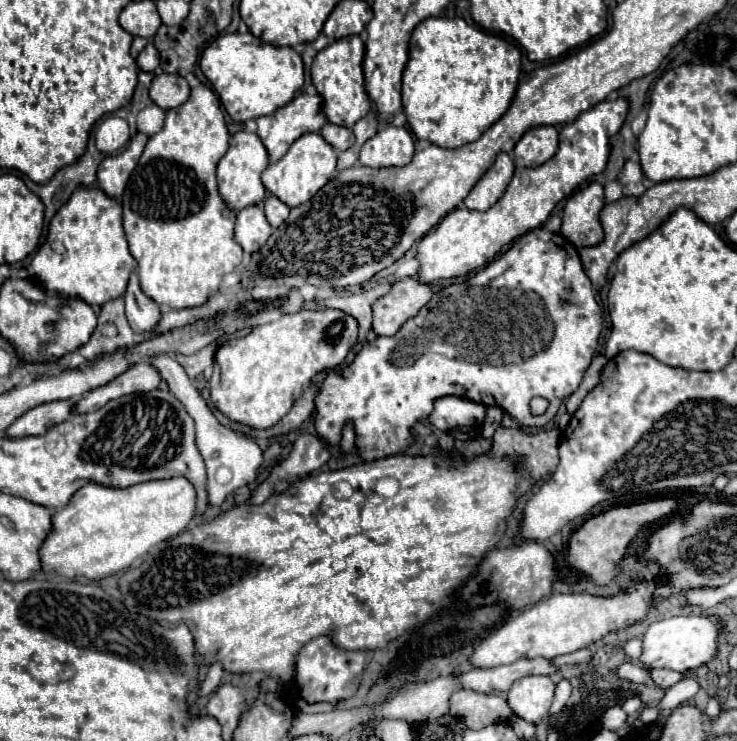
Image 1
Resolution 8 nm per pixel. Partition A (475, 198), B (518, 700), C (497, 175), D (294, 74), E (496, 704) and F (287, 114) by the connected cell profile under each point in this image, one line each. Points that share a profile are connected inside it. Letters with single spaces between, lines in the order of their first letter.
A C
B
D
E
F

